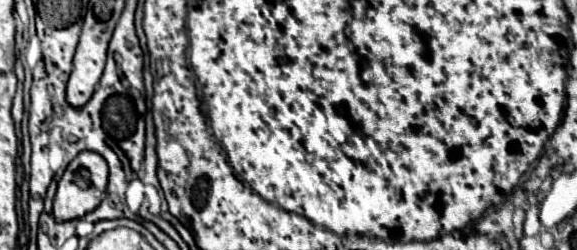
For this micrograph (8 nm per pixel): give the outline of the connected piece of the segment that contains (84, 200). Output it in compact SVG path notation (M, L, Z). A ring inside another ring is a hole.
M95 151L79 153L67 165L67 169L57 185L57 195L55 195L55 203L53 203L55 219L57 221L71 221L71 219L79 219L85 213L93 211L103 199L103 191L107 187L107 175L109 175L107 161L99 153L95 153Z

